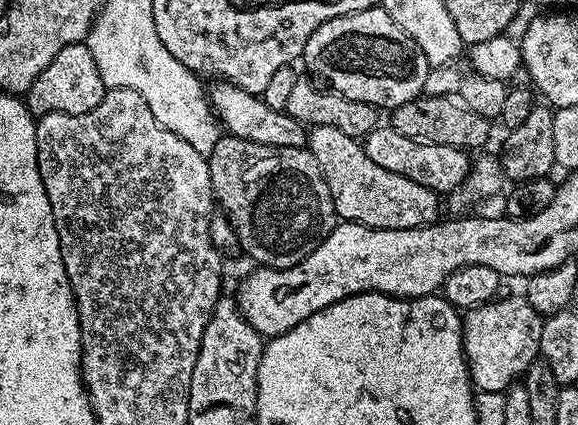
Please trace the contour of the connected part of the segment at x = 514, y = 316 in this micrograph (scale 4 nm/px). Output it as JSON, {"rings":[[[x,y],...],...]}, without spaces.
{"rings":[[[521,295],[521,297],[503,297],[500,296],[498,299],[492,299],[485,305],[477,305],[473,309],[468,309],[462,314],[461,324],[463,327],[463,356],[467,358],[467,372],[470,376],[472,386],[476,390],[484,389],[487,393],[499,393],[502,394],[504,390],[508,388],[516,380],[515,377],[518,373],[523,373],[531,365],[531,360],[536,360],[537,350],[539,348],[539,330],[541,328],[541,317],[540,314],[536,312],[535,307],[532,302],[528,300],[526,296]]]}

